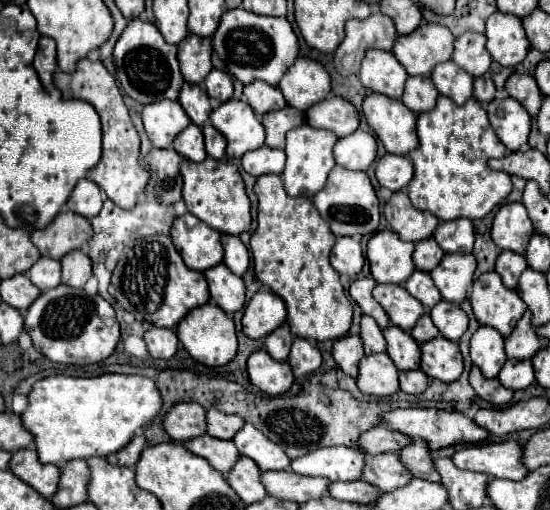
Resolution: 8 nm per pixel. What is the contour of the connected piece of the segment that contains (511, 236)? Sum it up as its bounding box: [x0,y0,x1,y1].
[491,202,533,254]

